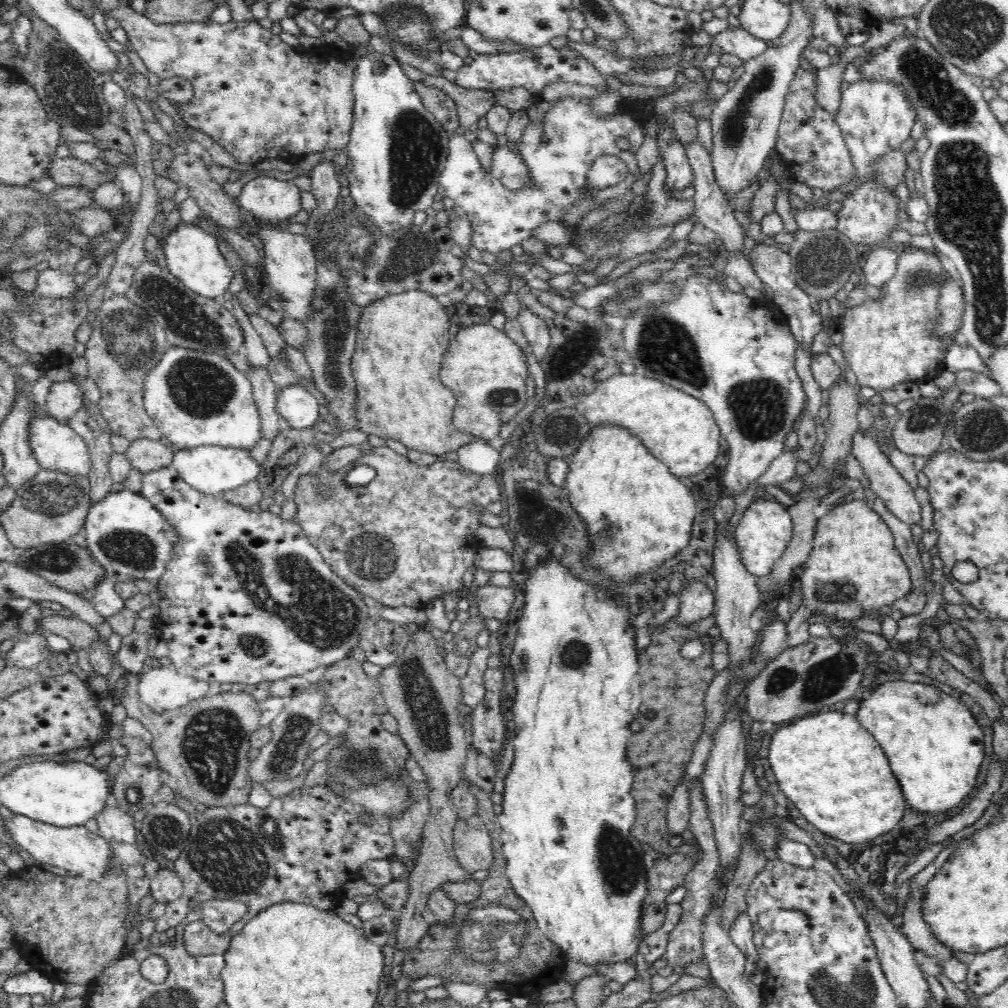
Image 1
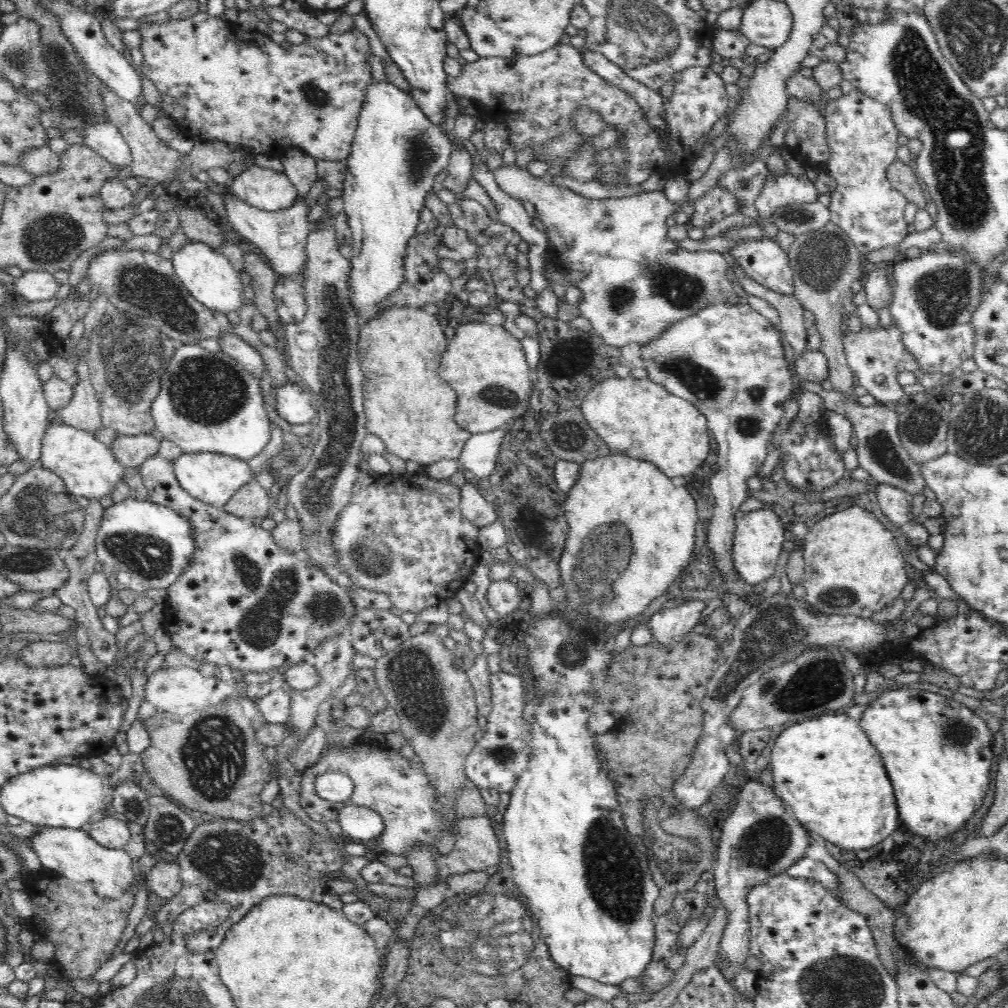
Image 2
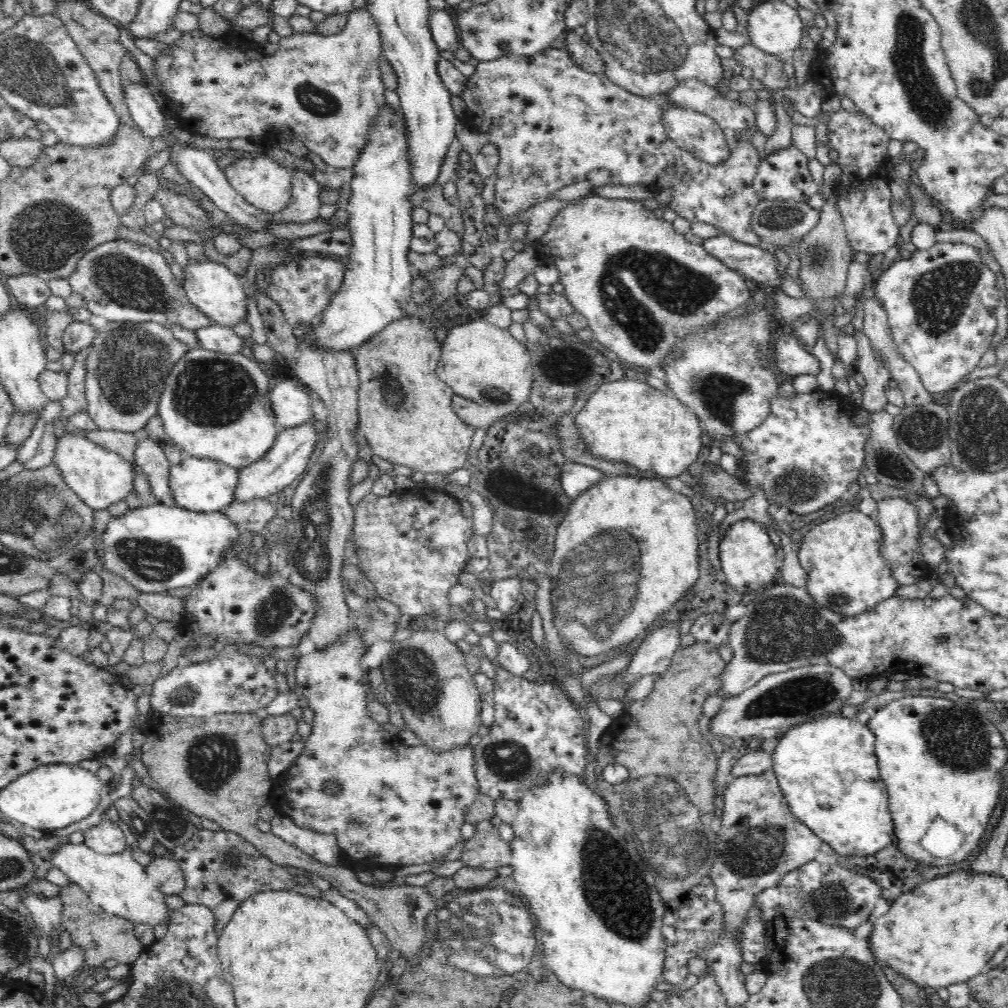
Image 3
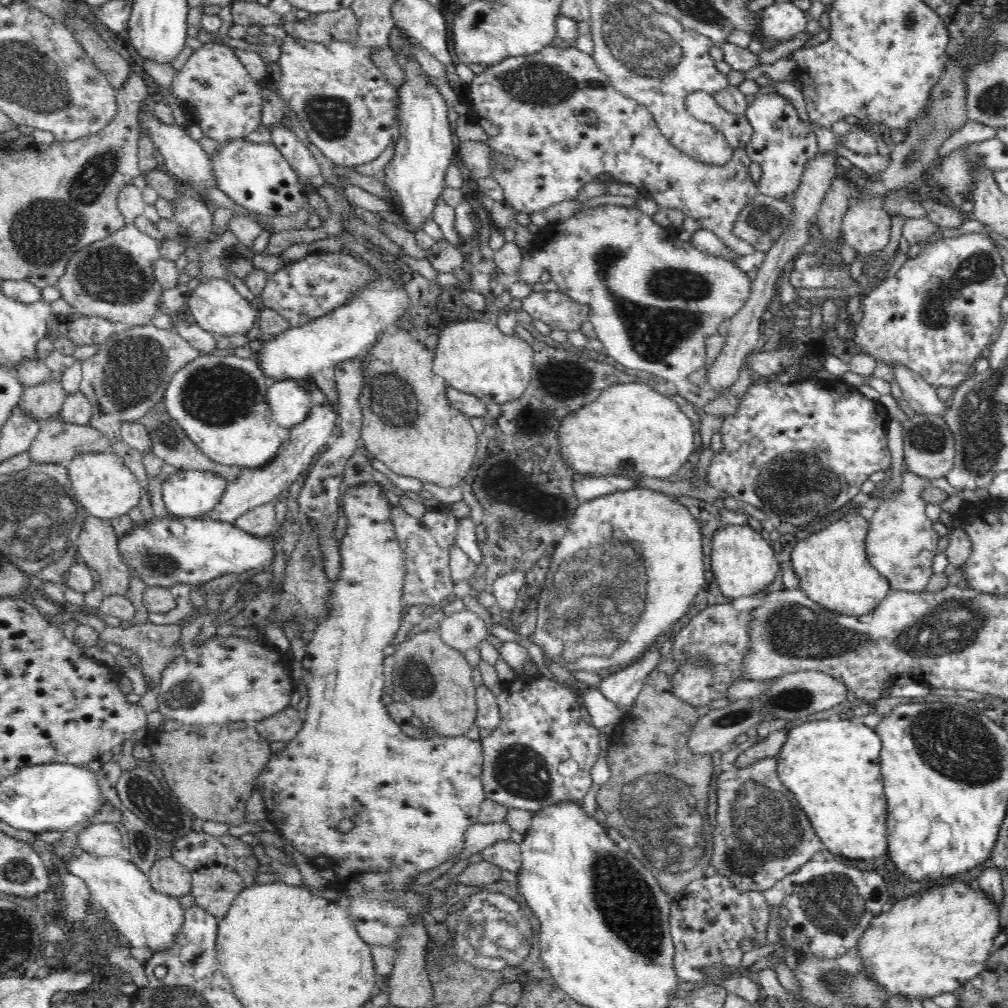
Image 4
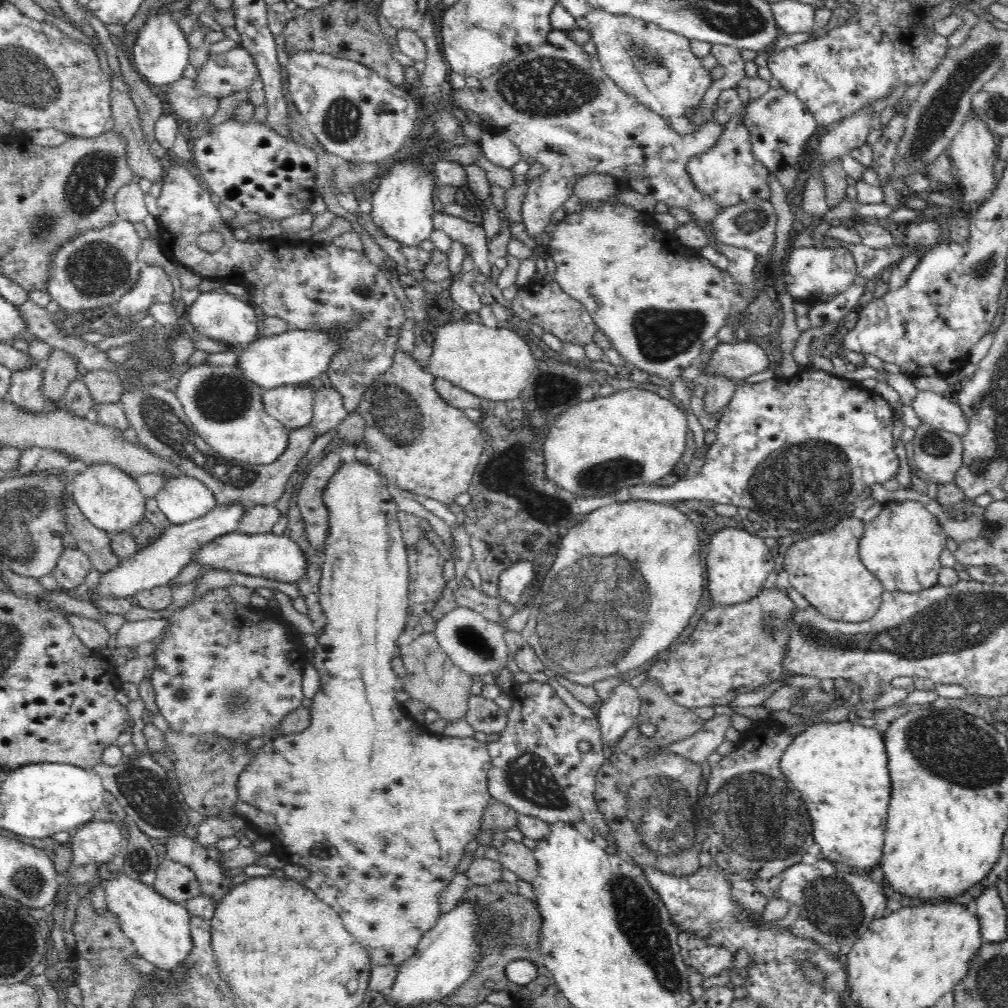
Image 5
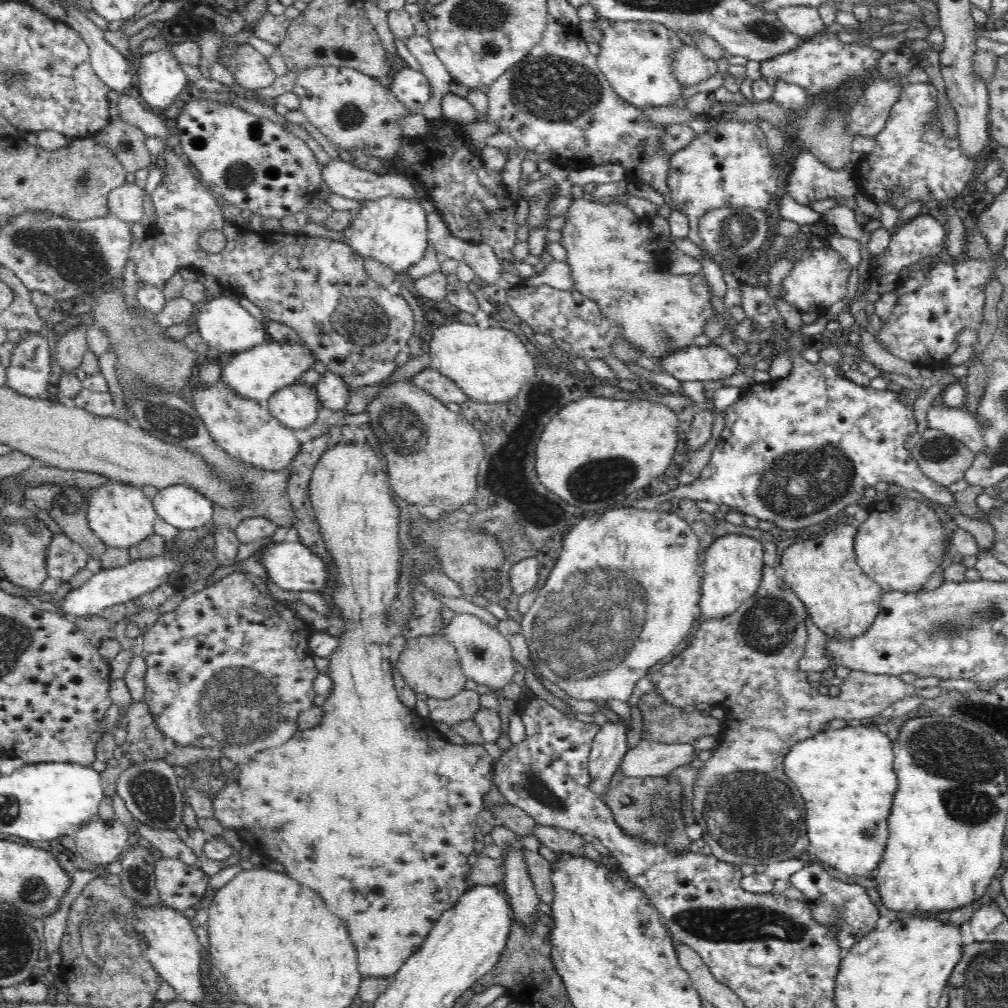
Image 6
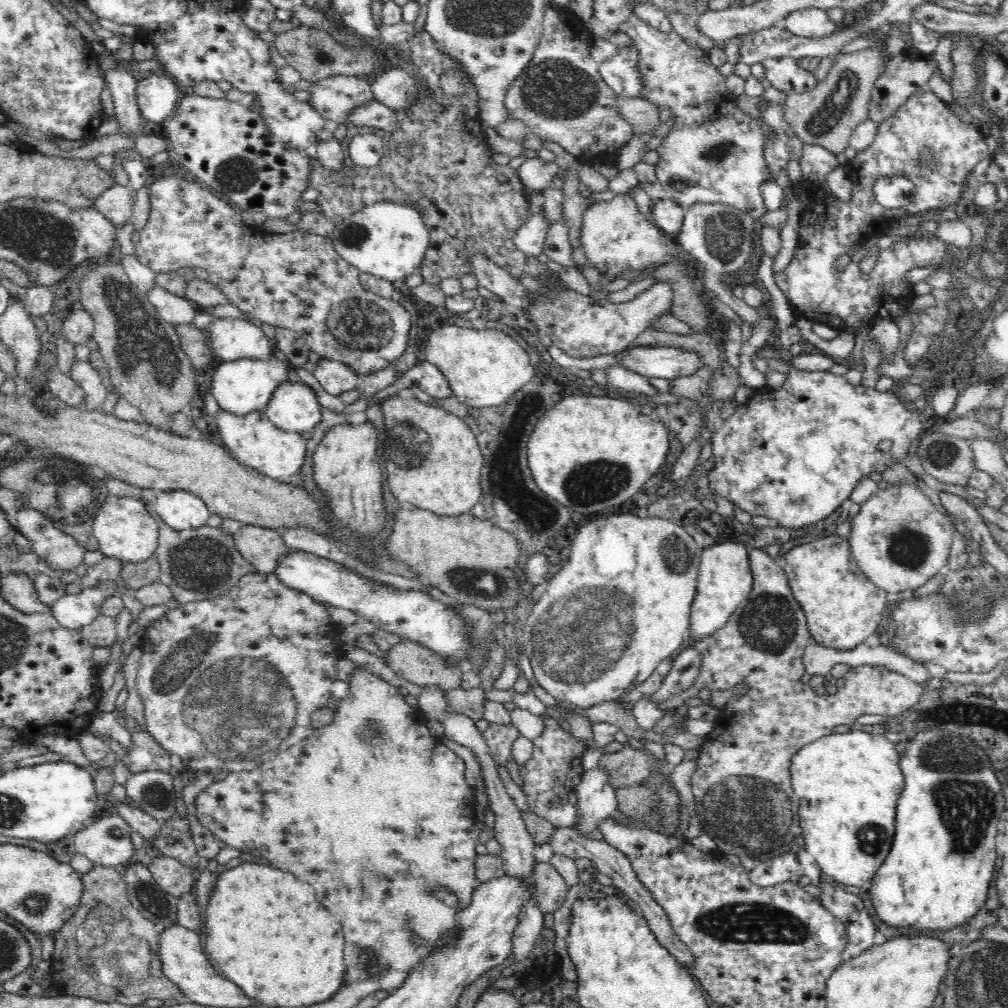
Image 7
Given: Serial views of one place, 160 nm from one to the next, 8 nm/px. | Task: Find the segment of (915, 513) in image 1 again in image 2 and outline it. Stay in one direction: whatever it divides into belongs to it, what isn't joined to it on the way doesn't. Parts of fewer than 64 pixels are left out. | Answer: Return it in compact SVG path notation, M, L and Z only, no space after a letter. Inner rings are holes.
M877 484L877 500L880 504L882 513L890 522L898 527L911 522L912 516L912 500L914 498L909 492L900 490L896 486L889 484Z

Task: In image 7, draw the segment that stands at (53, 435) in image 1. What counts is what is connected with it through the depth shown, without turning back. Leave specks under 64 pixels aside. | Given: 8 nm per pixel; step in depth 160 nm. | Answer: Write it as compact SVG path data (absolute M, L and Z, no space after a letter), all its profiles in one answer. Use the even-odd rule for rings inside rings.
M109 494L106 502L97 510L93 520L93 533L104 556L117 558L123 564L146 562L150 556L154 556L160 537L159 524L141 500L113 494Z

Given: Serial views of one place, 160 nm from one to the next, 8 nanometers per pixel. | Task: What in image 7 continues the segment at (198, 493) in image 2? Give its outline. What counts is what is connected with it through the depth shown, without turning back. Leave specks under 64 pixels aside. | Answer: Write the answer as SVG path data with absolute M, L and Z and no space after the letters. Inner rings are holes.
M182 489L159 492L153 507L169 531L200 528L211 515L198 495Z

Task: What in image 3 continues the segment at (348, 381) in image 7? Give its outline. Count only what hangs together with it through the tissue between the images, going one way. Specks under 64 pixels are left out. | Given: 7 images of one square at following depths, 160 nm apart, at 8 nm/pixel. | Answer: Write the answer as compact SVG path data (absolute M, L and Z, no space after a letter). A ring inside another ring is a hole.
M314 419L304 424L286 428L276 438L264 458L239 469L238 484L234 491L233 502L246 502L254 498L268 498L270 494L282 492L291 483L297 483L316 448L319 432L314 427Z

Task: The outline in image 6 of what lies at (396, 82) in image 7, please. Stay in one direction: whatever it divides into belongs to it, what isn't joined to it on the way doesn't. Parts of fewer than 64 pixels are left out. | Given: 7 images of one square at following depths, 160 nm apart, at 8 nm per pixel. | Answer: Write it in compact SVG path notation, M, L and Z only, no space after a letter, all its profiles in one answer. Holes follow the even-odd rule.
M410 68L398 69L388 89L411 114L422 113L424 104L431 98L431 86L422 71Z

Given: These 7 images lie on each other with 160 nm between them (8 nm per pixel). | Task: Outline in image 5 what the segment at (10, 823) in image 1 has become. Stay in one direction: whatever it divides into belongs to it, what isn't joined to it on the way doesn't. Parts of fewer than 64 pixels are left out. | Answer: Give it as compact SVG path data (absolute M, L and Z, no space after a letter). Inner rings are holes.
M112 862L100 864L97 873L101 874L100 883L105 886L107 908L118 917L122 933L136 945L137 954L154 964L159 972L171 973L180 970L192 950L192 915L185 904L164 898L153 886L142 884L123 871L116 874Z

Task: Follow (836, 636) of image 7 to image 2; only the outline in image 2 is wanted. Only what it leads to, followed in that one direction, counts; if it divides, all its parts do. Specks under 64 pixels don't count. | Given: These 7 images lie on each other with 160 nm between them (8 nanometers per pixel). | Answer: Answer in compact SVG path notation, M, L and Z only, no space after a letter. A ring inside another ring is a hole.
M852 506L813 524L802 542L805 600L826 614L870 619L908 584L906 561L894 533L865 508Z

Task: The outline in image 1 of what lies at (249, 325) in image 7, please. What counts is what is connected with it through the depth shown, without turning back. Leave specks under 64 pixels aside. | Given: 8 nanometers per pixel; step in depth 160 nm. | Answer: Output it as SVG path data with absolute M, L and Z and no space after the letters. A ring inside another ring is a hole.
M195 223L182 224L170 233L162 245L169 272L180 280L188 292L200 297L221 300L229 292L230 282L235 276L230 264L218 249L218 238L207 234Z

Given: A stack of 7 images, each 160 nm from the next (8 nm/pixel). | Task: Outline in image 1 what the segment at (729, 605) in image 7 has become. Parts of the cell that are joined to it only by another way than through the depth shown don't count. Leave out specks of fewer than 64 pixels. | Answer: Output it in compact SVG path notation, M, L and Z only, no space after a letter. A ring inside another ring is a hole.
M762 495L756 497L735 530L735 541L747 571L757 578L770 574L789 545L792 535L793 522L787 508L774 498Z

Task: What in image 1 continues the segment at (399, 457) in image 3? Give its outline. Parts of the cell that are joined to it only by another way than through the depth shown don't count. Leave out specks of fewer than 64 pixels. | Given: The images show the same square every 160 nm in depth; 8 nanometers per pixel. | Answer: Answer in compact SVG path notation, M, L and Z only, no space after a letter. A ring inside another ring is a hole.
M420 290L392 294L371 303L361 311L358 322L357 342L352 371L356 381L356 417L358 429L367 435L374 434L385 440L398 440L407 450L428 454L448 454L473 441L474 435L462 433L454 426L453 410L457 403L456 393L440 382L440 362L448 350L450 316L436 297Z

